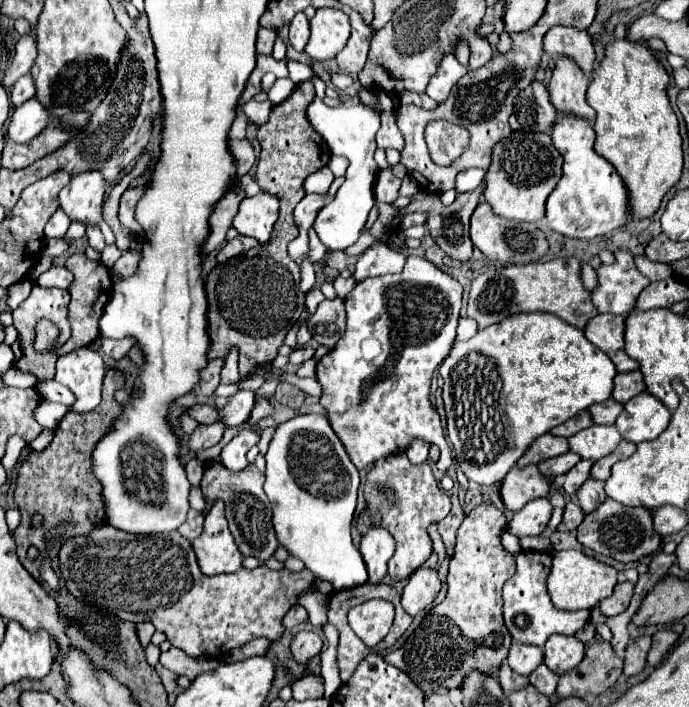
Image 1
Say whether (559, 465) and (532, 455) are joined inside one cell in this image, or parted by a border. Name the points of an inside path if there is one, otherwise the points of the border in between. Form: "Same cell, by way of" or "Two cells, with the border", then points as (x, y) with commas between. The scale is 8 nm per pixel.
Two cells, with the border (537, 464), (539, 464), (541, 461), (544, 461), (545, 459), (550, 459), (551, 457), (563, 455), (563, 453), (567, 453), (567, 451), (570, 450)

